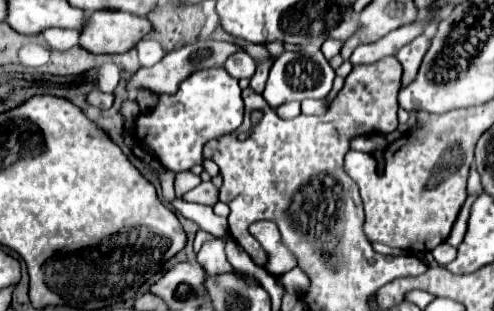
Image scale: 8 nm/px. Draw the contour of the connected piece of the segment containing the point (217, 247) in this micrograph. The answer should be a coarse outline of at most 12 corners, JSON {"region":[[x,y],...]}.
{"region":[[221,238],[207,240],[197,262],[209,274],[235,274],[249,284],[257,278],[227,262]]}

